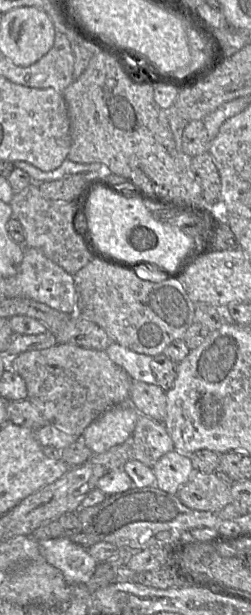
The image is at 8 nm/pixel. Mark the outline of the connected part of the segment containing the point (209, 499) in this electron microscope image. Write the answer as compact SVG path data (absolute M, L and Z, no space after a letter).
M194 472L176 496L190 509L217 511L232 503L230 486L216 473Z

